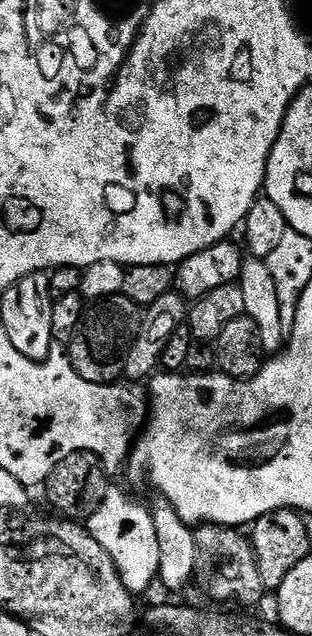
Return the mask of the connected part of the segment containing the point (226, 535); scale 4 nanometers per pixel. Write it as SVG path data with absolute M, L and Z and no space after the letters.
M203 524L194 533L198 557L194 580L214 600L231 600L234 604L258 604L264 595L254 545L245 531L224 524Z

